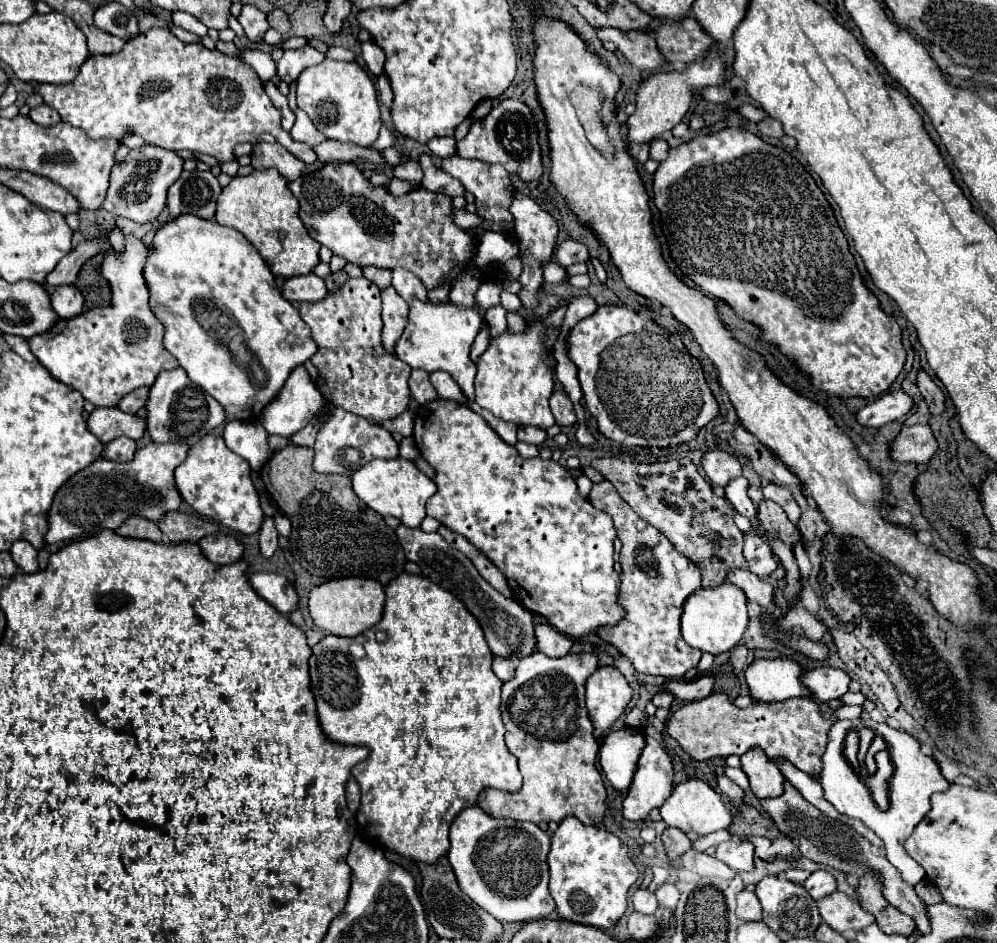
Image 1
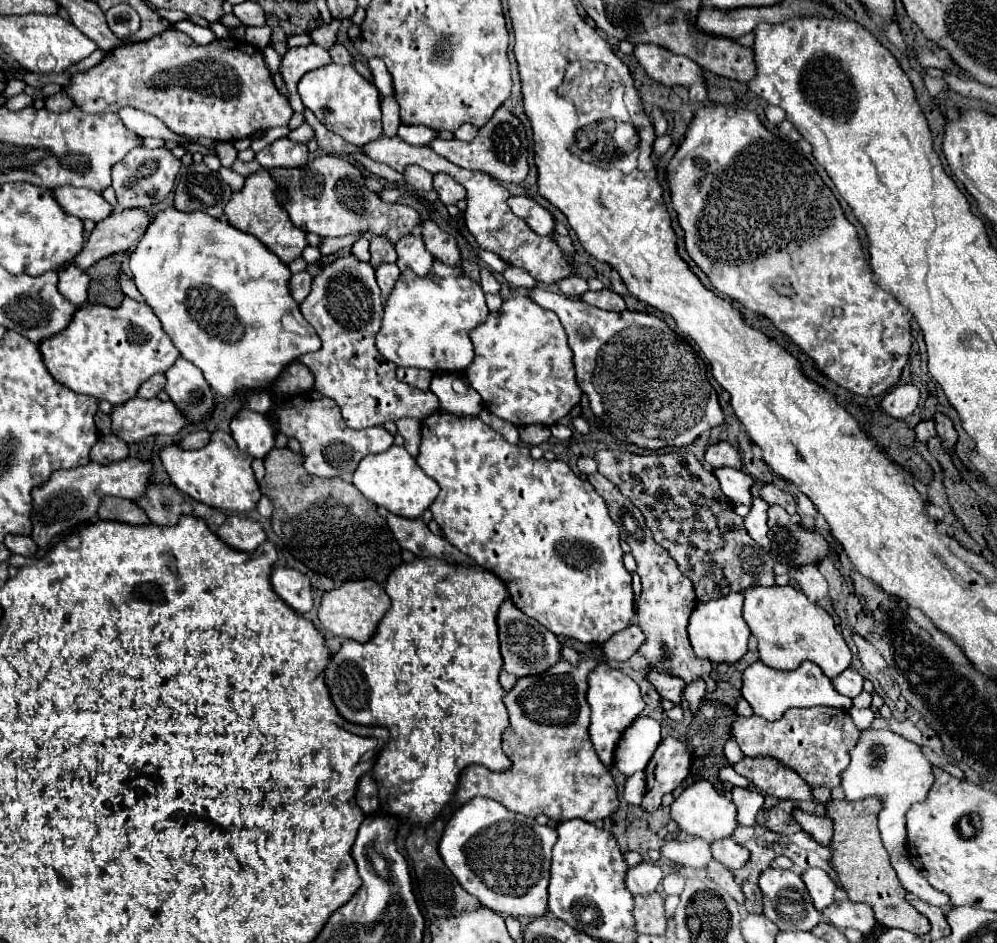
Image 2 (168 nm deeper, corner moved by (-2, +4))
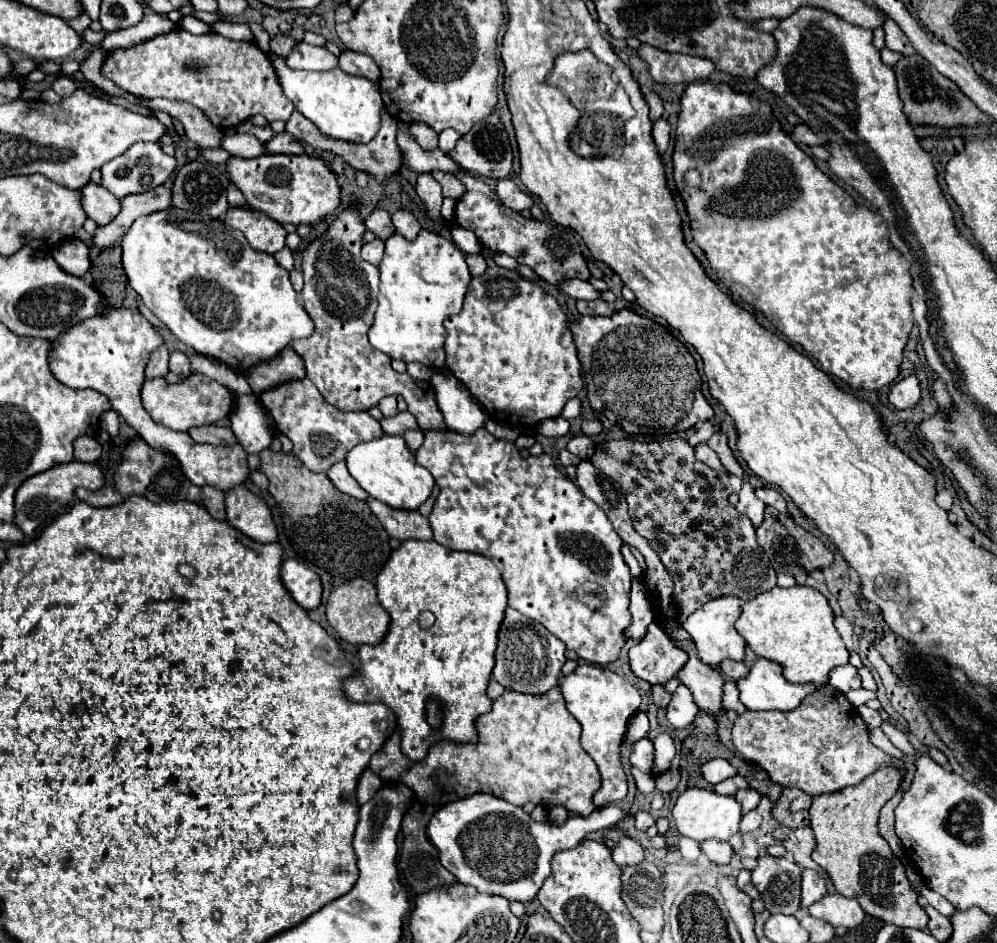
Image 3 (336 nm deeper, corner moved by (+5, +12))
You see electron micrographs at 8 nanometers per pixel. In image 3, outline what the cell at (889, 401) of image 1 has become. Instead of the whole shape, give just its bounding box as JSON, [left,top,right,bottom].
[889,375,921,409]

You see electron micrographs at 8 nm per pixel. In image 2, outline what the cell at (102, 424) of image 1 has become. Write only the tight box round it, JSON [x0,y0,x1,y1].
[112,397,192,443]

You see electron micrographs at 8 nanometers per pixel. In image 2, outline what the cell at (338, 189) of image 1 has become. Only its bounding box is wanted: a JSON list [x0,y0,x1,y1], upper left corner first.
[270,155,422,243]

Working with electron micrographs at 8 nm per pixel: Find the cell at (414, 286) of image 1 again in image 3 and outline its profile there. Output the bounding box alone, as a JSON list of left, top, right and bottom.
[391,209,421,241]

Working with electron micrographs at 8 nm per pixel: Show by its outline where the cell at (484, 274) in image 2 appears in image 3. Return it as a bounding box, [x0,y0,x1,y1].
[451,227,481,255]

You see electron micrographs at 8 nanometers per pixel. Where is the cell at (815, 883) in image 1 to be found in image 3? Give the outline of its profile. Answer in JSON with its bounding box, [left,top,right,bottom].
[801,869,827,907]

